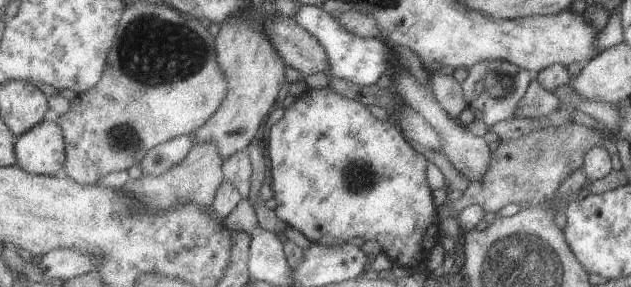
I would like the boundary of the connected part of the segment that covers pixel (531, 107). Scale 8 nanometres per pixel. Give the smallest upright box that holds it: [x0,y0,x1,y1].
[512,74,562,118]

